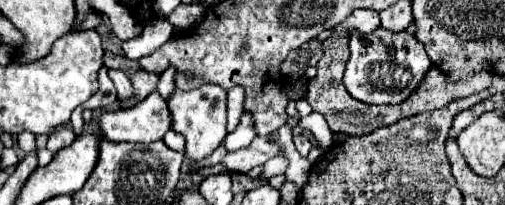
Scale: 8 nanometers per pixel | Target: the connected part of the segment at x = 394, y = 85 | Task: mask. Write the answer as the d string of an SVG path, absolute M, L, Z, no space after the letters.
M383 27L373 33L355 33L351 35L351 57L347 61L343 83L347 91L369 105L389 105L405 101L421 83L427 69L431 67L431 59L423 49L423 43L417 41L407 31L387 31Z

